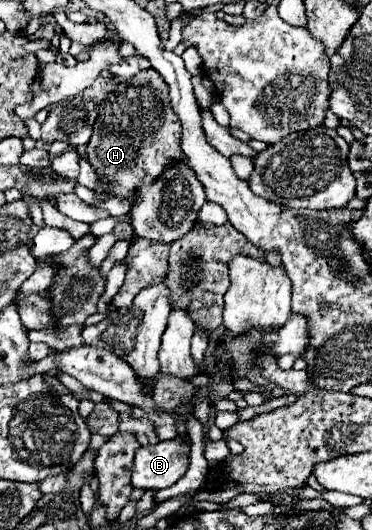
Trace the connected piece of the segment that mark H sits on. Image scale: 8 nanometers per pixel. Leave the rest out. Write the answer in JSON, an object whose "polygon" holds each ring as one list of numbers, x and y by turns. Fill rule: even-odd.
{"polygon":[[143,70,125,84,119,84,97,110,99,116,93,126,93,136,85,146,85,160,105,184,93,190,99,200,111,196,133,200,143,184,155,182,169,164,185,160,181,150,181,122,171,110,169,86,157,70]]}

